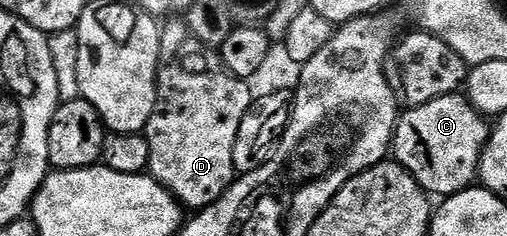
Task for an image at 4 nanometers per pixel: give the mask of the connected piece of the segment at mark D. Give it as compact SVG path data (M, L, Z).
M172 17L161 26L160 29L160 67L156 71L156 108L150 117L150 121L145 125L143 135L148 139L150 145L150 161L148 162L148 171L152 178L158 180L162 186L174 196L176 202L181 208L198 212L204 207L208 207L214 201L218 201L226 193L226 189L231 187L237 178L238 172L234 165L234 141L238 137L238 129L242 125L242 117L246 117L246 113L250 109L254 92L251 91L249 84L245 80L240 79L236 75L231 75L224 67L224 63L220 60L219 54L213 48L207 47L202 41L198 41L195 33L189 29L185 20L180 17Z

